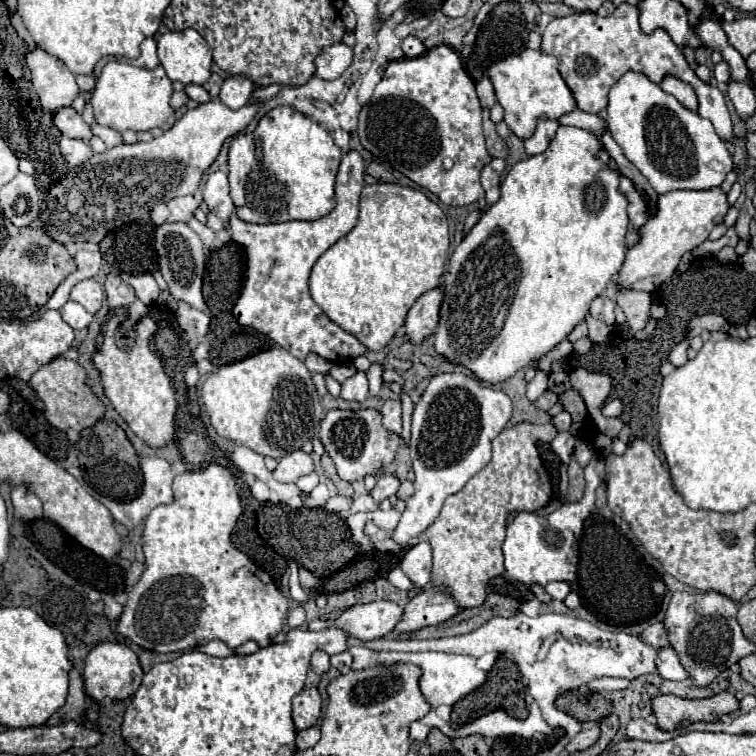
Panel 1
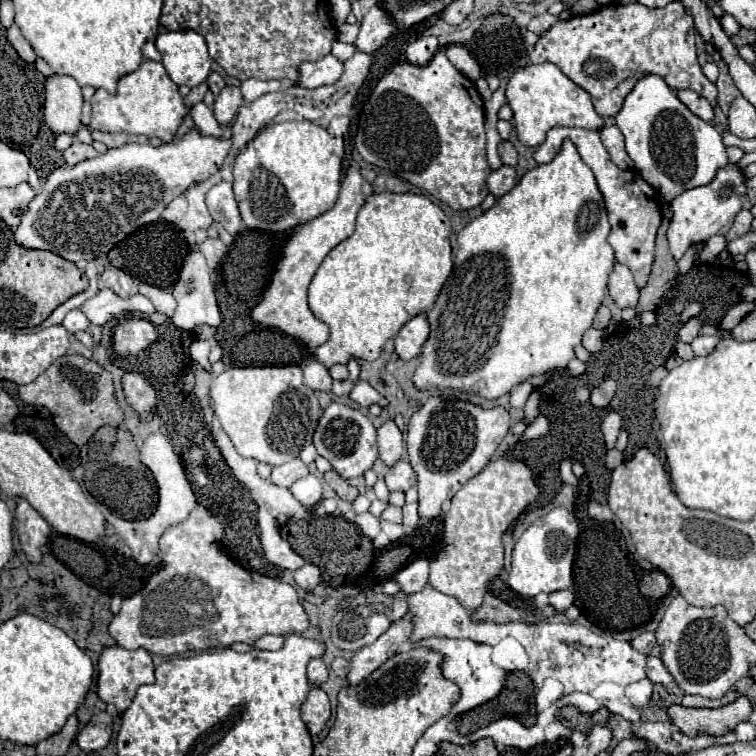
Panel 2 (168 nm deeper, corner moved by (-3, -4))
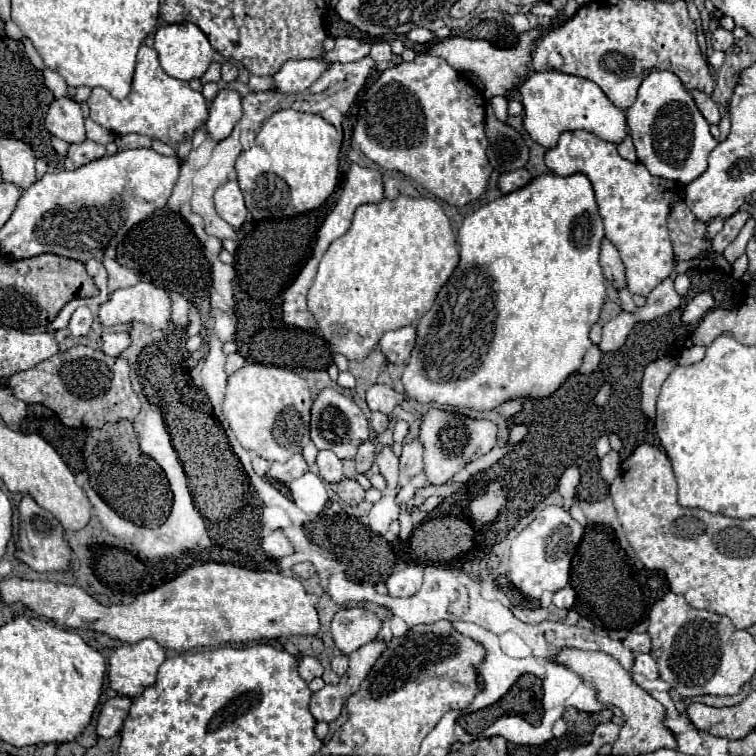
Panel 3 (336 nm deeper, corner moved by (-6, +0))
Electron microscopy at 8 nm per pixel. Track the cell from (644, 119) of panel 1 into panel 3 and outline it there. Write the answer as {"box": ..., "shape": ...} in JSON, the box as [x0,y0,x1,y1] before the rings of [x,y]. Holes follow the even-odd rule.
{"box":[627,70,717,186],"shape":[[[667,70],[647,74],[639,86],[635,104],[627,108],[627,124],[639,162],[645,164],[653,176],[663,176],[687,186],[707,170],[707,156],[717,140],[711,136],[707,120],[677,74]]]}

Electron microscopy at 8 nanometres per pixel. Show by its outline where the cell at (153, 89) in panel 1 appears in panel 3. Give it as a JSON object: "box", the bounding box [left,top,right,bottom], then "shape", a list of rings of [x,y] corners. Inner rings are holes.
{"box":[87,44,207,148],"shape":[[[145,44],[137,52],[137,66],[135,66],[135,76],[133,76],[133,86],[129,96],[125,100],[115,100],[107,90],[93,88],[87,106],[91,110],[89,112],[91,120],[115,134],[131,134],[131,132],[145,134],[173,148],[185,136],[193,136],[193,132],[201,128],[207,120],[207,102],[203,94],[191,90],[189,82],[167,76],[159,64],[155,50]]]}

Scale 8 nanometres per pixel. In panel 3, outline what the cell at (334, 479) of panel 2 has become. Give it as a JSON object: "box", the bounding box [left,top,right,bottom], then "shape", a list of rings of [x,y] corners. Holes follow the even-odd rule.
{"box":[331,478,365,506],"shape":[[[345,478],[345,480],[341,480],[339,484],[333,484],[331,488],[333,488],[333,492],[335,492],[345,504],[349,504],[349,506],[357,506],[359,502],[363,502],[365,490],[363,490],[355,480],[351,480],[351,478]]]}

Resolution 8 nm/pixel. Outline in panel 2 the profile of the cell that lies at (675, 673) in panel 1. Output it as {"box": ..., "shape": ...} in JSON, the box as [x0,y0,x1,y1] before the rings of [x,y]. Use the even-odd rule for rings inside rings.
{"box":[646,656,674,684],"shape":[[[648,656],[648,664],[646,664],[646,672],[648,672],[648,678],[652,682],[658,682],[658,684],[672,684],[674,682],[674,676],[666,670],[664,662],[660,656]]]}

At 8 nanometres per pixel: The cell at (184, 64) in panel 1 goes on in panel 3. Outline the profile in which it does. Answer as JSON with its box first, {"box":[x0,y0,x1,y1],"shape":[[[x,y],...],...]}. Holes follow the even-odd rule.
{"box":[153,22,213,80],"shape":[[[183,22],[183,24],[167,24],[163,28],[159,28],[155,32],[155,44],[153,48],[159,54],[159,62],[161,68],[179,80],[193,80],[193,78],[201,78],[205,74],[205,70],[211,64],[211,54],[213,48],[207,40],[207,36],[191,22]]]}

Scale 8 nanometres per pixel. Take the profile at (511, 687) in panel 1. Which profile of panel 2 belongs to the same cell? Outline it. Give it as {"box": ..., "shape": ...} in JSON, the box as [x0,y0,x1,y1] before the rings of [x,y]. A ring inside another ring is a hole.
{"box":[456,670,536,734],"shape":[[[520,670],[510,672],[506,676],[502,692],[496,698],[492,698],[486,706],[478,706],[470,712],[456,716],[456,726],[460,728],[460,732],[472,734],[474,730],[488,726],[502,716],[516,716],[524,726],[530,726],[536,720],[534,694],[536,694],[536,688],[524,672]],[[484,716],[486,716],[486,722],[484,722]]]}

